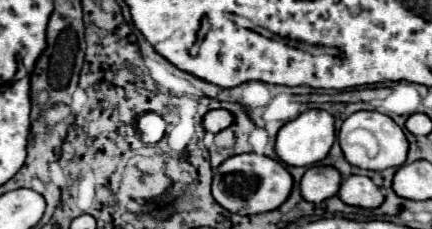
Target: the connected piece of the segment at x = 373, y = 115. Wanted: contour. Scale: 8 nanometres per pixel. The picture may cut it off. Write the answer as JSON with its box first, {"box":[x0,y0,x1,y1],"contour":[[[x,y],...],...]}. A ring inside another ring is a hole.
{"box":[339,112,409,170],"contour":[[[355,112],[351,114],[341,130],[339,130],[339,144],[349,160],[349,164],[361,168],[361,170],[385,170],[391,166],[401,166],[407,158],[409,142],[403,134],[403,130],[385,114],[379,112]]]}

